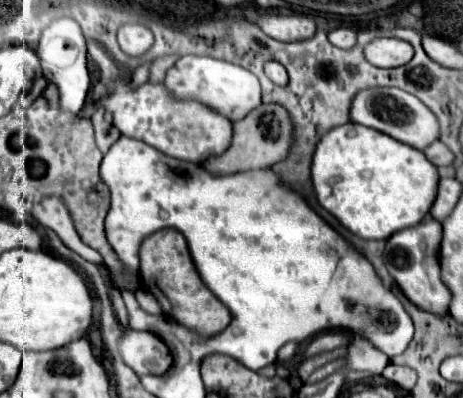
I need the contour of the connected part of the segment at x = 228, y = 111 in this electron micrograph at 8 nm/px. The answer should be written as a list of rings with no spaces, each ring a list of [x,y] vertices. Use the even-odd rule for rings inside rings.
[[[182,56],[176,60],[176,64],[168,70],[164,84],[172,88],[178,96],[188,96],[190,100],[200,100],[202,104],[208,104],[210,108],[216,108],[216,112],[224,112],[230,120],[240,120],[244,112],[250,112],[260,104],[260,84],[252,72],[246,68],[210,58],[210,56]]]

